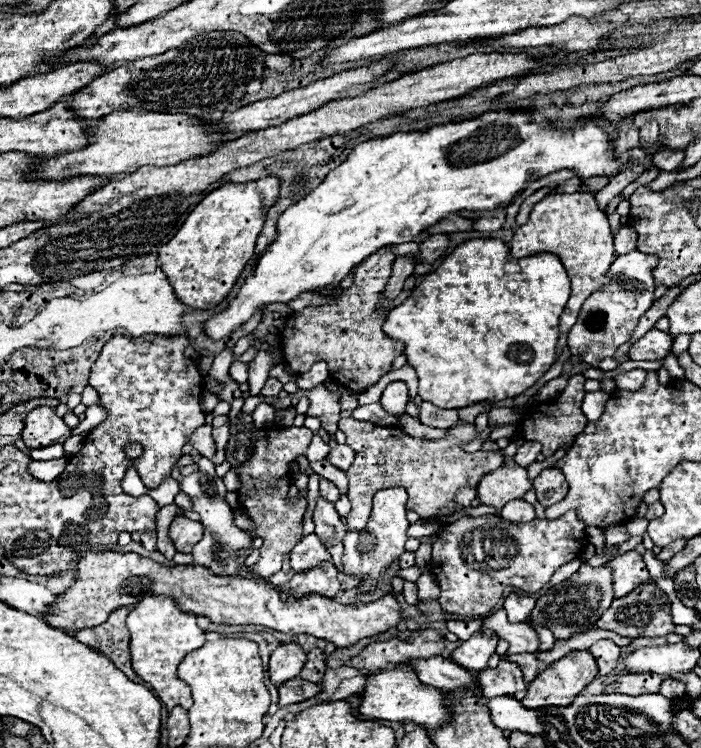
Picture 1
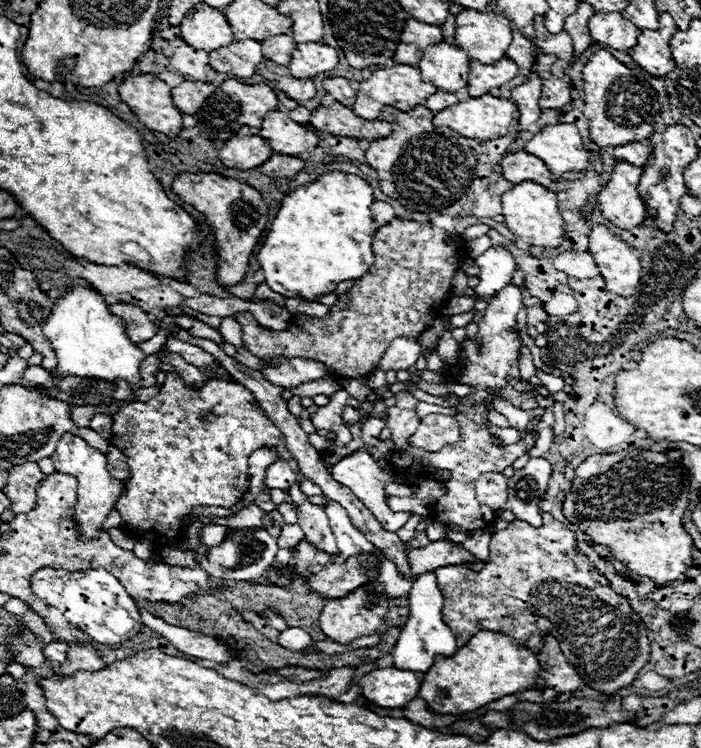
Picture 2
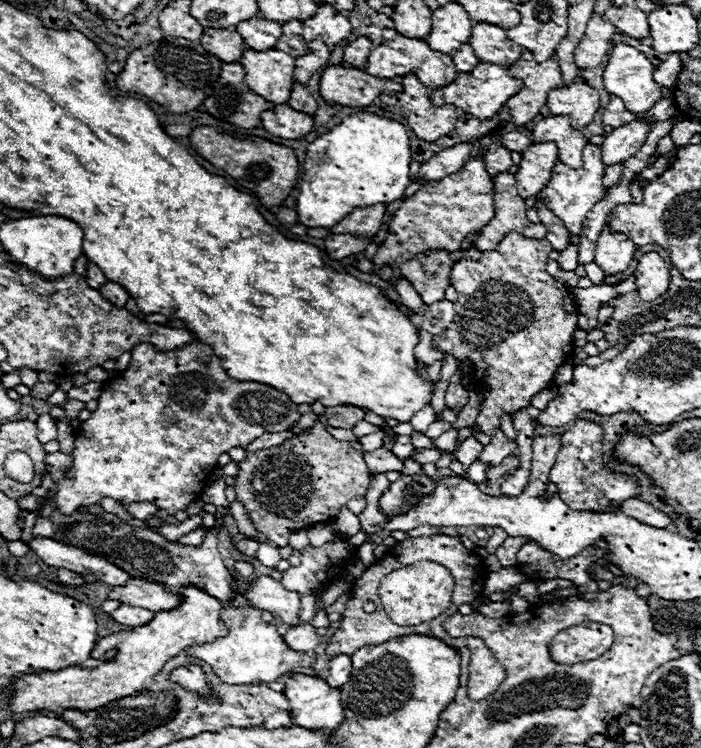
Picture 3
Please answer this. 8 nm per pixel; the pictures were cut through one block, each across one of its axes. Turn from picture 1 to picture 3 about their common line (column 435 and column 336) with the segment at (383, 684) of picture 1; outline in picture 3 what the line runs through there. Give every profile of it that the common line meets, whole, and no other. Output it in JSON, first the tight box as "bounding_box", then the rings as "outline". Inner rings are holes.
{"bounding_box":[284,674,344,730],"outline":[[[294,674],[284,690],[290,700],[294,726],[312,730],[334,730],[344,722],[340,688],[328,688],[322,678]]]}

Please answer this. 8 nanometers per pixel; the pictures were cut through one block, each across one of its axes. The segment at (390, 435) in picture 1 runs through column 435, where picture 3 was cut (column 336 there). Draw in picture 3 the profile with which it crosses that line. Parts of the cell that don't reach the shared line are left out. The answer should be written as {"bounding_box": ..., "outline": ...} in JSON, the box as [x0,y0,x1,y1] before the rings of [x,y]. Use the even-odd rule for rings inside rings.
{"bounding_box":[236,422,372,546],"outline":[[[320,422],[306,436],[248,454],[238,468],[236,500],[250,514],[256,530],[278,546],[286,546],[290,532],[316,522],[330,522],[348,500],[366,496],[372,478],[362,458],[360,442],[340,442]]]}

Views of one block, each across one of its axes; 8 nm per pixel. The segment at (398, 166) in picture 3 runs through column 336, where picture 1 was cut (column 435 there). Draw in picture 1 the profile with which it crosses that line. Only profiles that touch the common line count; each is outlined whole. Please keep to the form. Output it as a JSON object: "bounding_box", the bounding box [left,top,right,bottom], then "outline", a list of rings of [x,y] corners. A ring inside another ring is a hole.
{"bounding_box":[206,108,666,340],"outline":[[[490,108],[472,120],[432,126],[422,132],[396,132],[386,138],[366,140],[358,144],[340,166],[328,172],[328,176],[316,190],[312,190],[306,198],[282,212],[282,216],[278,218],[278,238],[258,258],[254,274],[246,278],[240,294],[230,302],[230,306],[214,318],[206,320],[206,334],[214,340],[220,340],[228,336],[228,332],[244,324],[244,320],[248,320],[254,310],[262,310],[270,302],[288,304],[302,292],[336,286],[352,272],[356,264],[366,260],[372,252],[384,246],[410,242],[422,230],[438,224],[438,220],[446,214],[454,214],[460,210],[506,208],[514,202],[514,198],[520,196],[522,190],[528,188],[528,184],[560,170],[572,170],[582,180],[594,176],[614,178],[626,168],[634,166],[646,166],[644,170],[650,170],[654,168],[654,154],[666,150],[662,140],[656,140],[650,150],[638,146],[628,150],[626,154],[610,156],[608,150],[612,146],[614,144],[598,126],[596,118],[582,118],[570,130],[556,130],[542,114],[498,108]]]}

